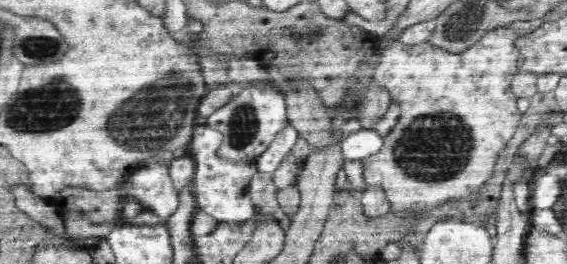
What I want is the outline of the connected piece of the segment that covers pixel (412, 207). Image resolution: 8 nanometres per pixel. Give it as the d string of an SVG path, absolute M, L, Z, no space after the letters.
M539 18L499 26L488 31L479 43L459 55L447 53L428 42L409 46L400 42L383 42L381 39L381 43L386 43L386 49L374 69L371 81L391 94L392 99L399 104L401 117L384 136L381 149L361 160L365 184L363 192L369 187L381 186L393 213L430 210L445 202L479 193L481 187L485 187L485 182L490 180L496 157L514 136L521 118L521 111L516 104L518 97L511 89L513 76L520 71L517 68L519 57L522 57L515 47L515 39L533 33L543 24L545 20Z

